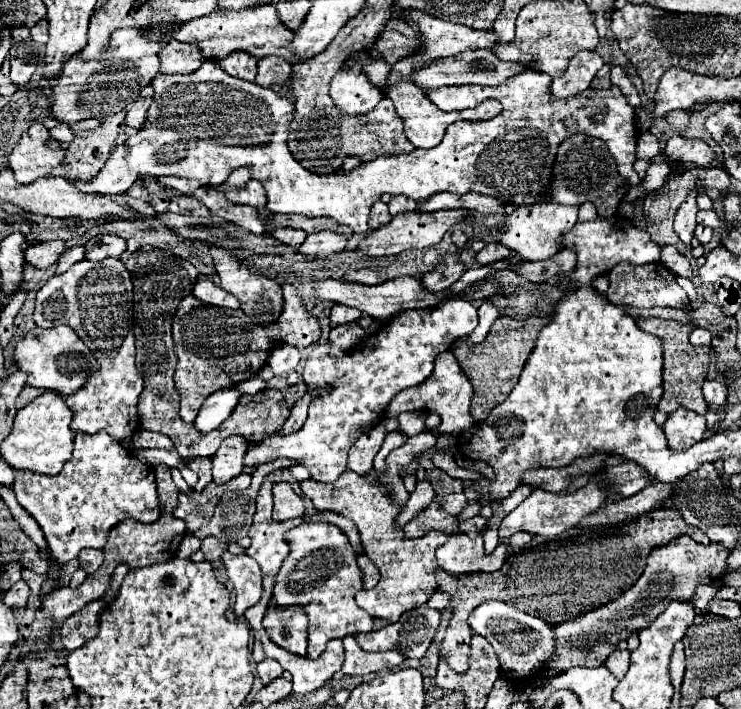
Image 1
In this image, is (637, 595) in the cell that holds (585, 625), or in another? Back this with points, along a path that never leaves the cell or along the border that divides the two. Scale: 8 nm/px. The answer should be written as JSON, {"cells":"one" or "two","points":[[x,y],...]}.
{"cells":"one","points":[[590,620],[605,614]]}

